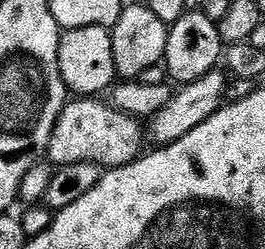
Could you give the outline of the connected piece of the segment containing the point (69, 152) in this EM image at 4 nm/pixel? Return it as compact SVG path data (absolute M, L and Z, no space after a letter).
M77 97L66 102L53 125L47 159L57 167L72 163L100 163L102 168L112 169L132 163L142 151L143 127L138 120L115 110L100 98Z

